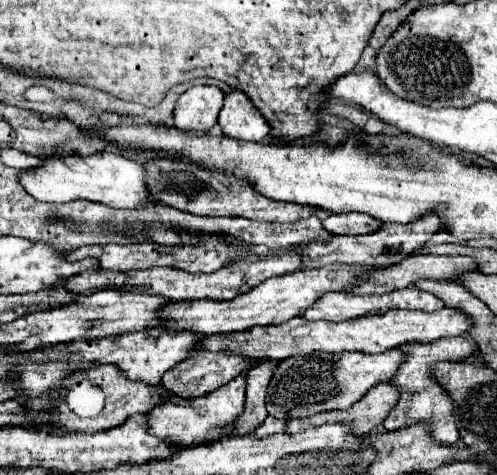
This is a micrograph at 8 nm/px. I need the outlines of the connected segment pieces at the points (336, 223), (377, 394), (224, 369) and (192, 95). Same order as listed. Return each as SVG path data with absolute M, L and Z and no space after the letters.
M340 213L340 215L330 215L324 221L326 231L334 235L366 235L374 233L382 227L382 221L364 215L364 213Z
M378 383L358 403L354 403L352 407L344 411L324 411L306 419L286 421L284 433L294 435L308 427L318 427L318 425L328 425L328 423L346 423L350 425L350 431L354 435L370 435L382 425L382 421L394 407L396 399L398 399L398 389L394 385Z
M198 351L198 353L192 353L190 357L186 357L182 363L178 363L178 367L172 367L170 371L166 371L166 375L162 377L162 387L182 399L196 399L196 397L204 397L204 395L220 389L222 385L230 383L240 373L246 373L246 369L250 365L252 365L250 361L236 357L236 355L226 355L226 353L214 355L208 351Z
M196 85L180 95L174 109L174 125L186 133L208 133L218 123L224 93L212 85Z

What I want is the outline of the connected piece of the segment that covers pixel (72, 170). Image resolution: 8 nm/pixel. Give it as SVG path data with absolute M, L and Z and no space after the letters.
M98 151L86 157L80 155L46 157L40 167L24 171L18 177L18 181L34 199L48 203L68 203L76 199L86 199L122 209L144 207L146 203L150 203L144 167L138 161L132 161L114 151Z

